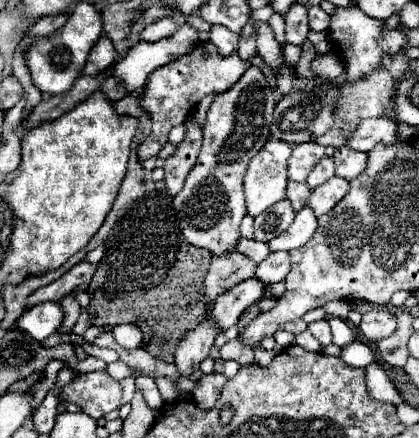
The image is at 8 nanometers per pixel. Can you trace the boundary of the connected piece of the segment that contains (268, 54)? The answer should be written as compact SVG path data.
M258 24L256 28L258 28L256 46L258 46L258 54L264 58L264 62L276 70L286 66L286 62L282 58L282 46L276 42L272 28L268 24Z

